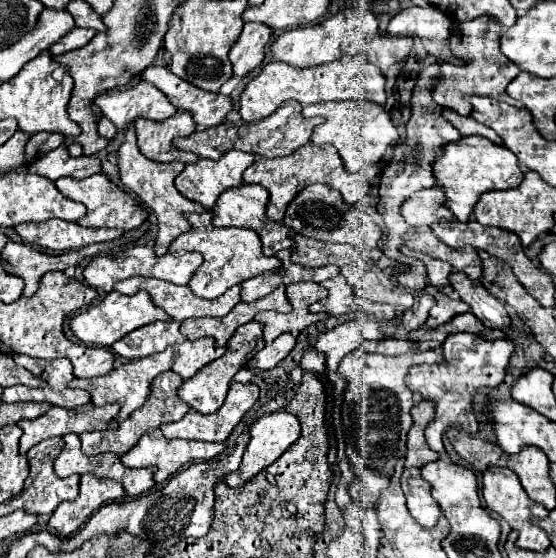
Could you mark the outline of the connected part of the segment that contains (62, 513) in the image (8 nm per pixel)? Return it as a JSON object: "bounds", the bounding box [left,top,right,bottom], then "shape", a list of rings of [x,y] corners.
{"bounds":[49,475,123,537],"shape":[[[81,475],[79,497],[73,501],[63,501],[51,515],[49,527],[57,531],[61,537],[71,537],[77,533],[83,523],[105,503],[123,499],[123,487],[117,481],[97,479],[95,475]]]}

